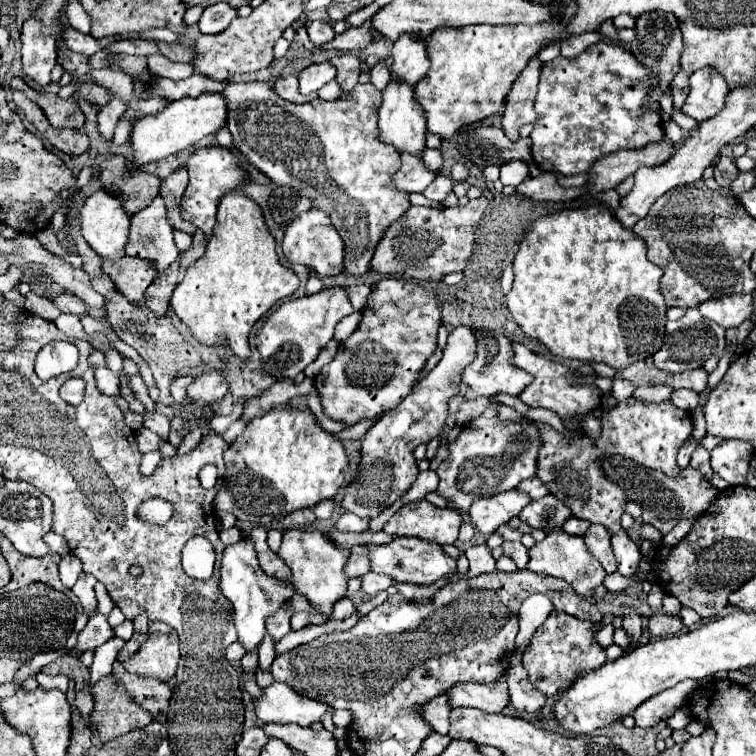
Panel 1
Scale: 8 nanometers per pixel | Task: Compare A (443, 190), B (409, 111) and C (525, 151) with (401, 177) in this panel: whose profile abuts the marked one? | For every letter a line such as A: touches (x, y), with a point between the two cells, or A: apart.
A: touches (430, 183)
B: touches (412, 155)
C: apart

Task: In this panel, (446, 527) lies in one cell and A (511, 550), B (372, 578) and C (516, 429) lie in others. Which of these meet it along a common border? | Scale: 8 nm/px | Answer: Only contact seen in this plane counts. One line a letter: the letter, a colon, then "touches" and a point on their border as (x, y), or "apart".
A: apart
B: apart
C: touches (458, 509)

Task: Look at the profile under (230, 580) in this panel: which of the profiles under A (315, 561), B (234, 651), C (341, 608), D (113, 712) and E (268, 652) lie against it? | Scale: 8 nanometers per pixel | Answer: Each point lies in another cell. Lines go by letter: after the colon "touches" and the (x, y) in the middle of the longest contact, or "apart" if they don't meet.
A: touches (293, 586)
B: touches (242, 645)
C: apart
D: apart
E: touches (261, 642)

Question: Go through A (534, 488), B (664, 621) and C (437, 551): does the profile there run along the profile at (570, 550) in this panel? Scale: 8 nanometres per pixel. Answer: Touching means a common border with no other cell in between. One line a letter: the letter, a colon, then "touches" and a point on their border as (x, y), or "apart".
A: apart
B: apart
C: apart

